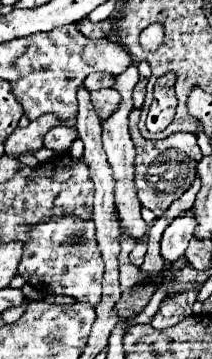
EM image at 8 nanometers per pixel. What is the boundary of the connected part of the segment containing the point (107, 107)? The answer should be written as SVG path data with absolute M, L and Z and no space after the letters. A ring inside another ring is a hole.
M99 89L99 91L91 91L91 101L97 109L97 115L101 119L109 117L109 113L113 113L117 109L117 93L113 89Z

